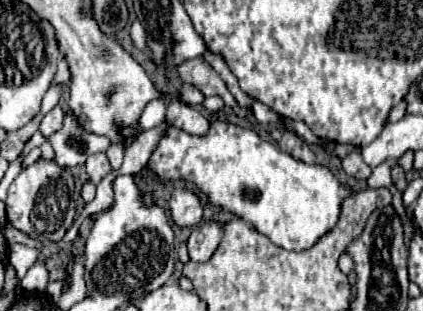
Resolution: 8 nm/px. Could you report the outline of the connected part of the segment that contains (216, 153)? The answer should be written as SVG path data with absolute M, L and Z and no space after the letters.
M219 119L209 123L209 131L205 135L191 135L169 125L151 153L149 167L163 183L179 179L195 183L195 187L207 195L211 205L217 205L251 223L259 233L267 235L271 243L287 251L309 249L321 235L325 235L325 231L331 231L341 213L341 199L345 199L345 195L351 191L349 187L341 185L327 167L301 163L289 153L281 151L275 143L263 141L255 131Z

